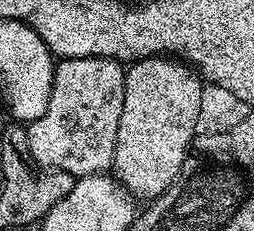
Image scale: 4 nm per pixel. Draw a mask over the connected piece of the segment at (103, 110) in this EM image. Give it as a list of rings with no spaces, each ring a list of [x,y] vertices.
[[[69,57],[56,64],[49,107],[41,119],[26,126],[31,159],[36,165],[72,173],[77,179],[94,173],[106,174],[114,166],[117,127],[125,99],[124,72],[124,66],[110,57]]]

